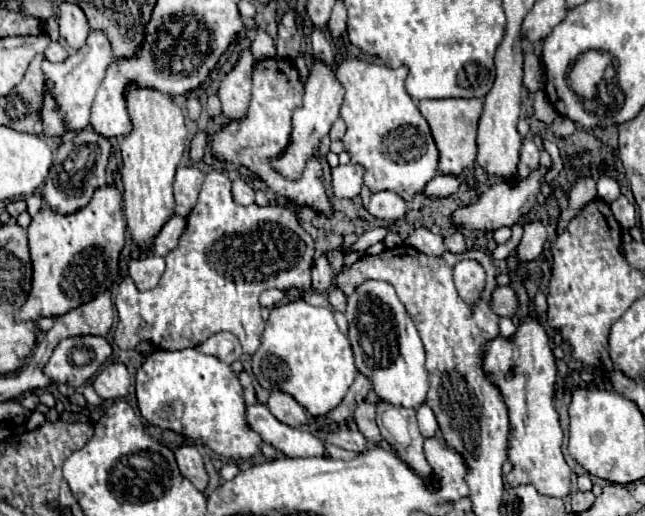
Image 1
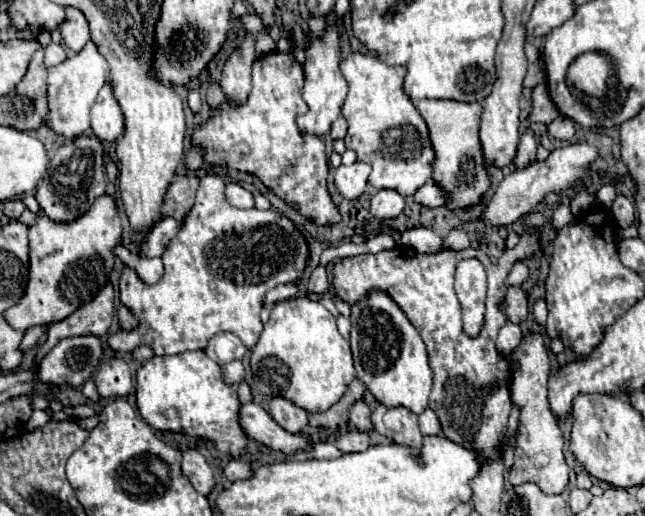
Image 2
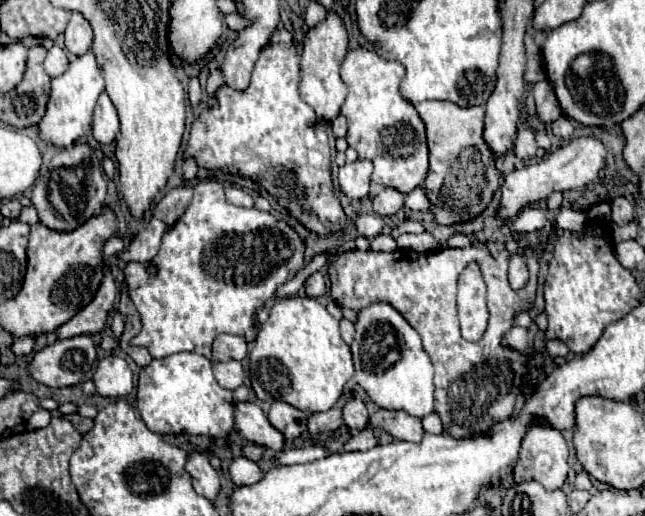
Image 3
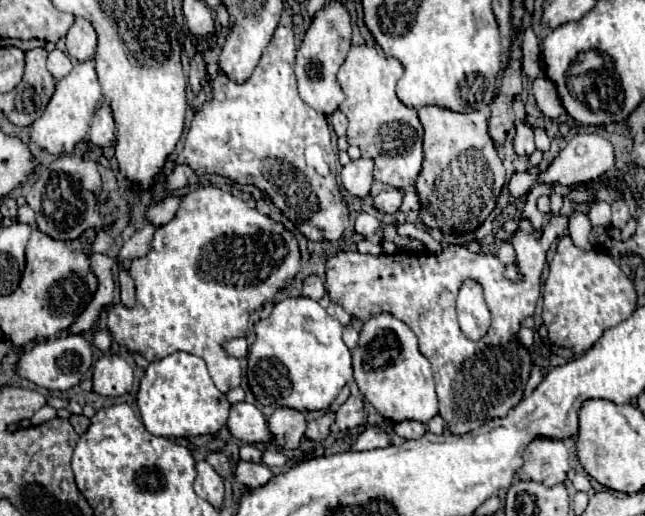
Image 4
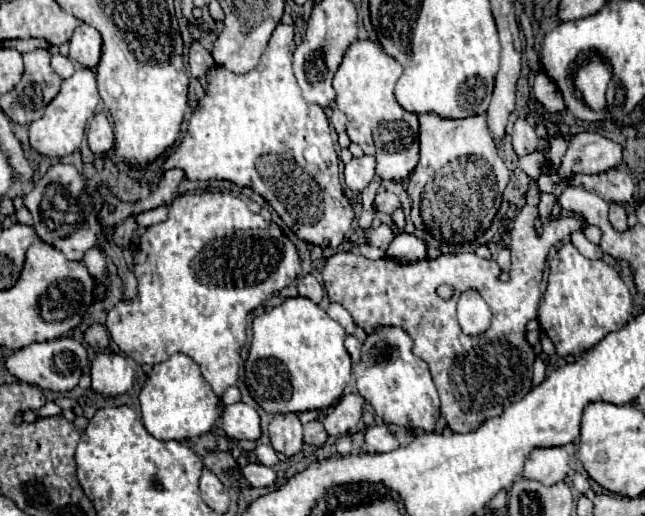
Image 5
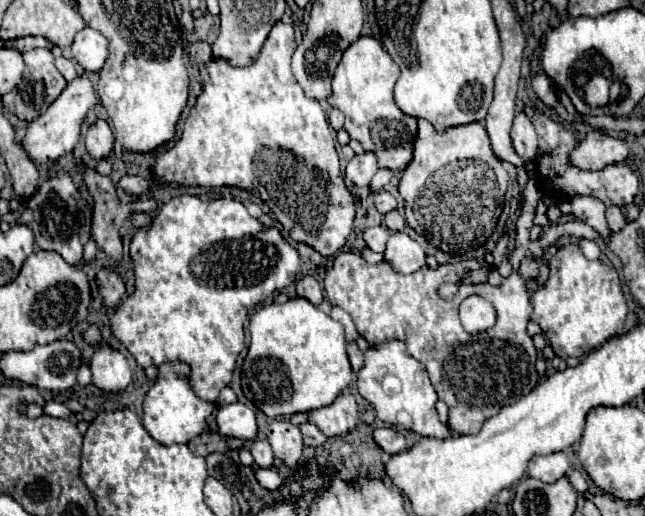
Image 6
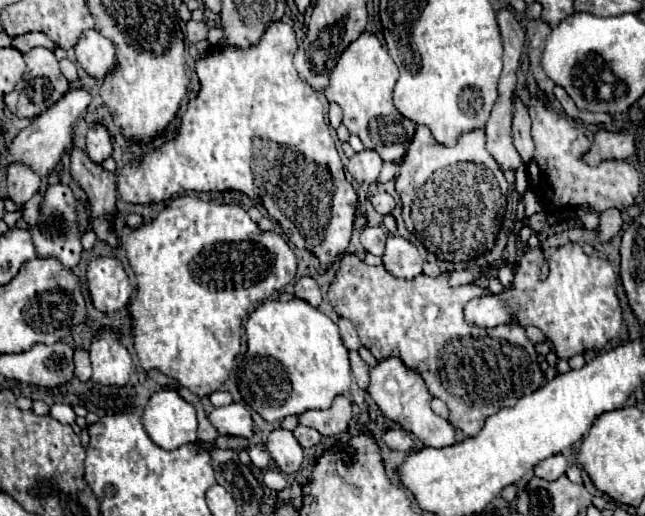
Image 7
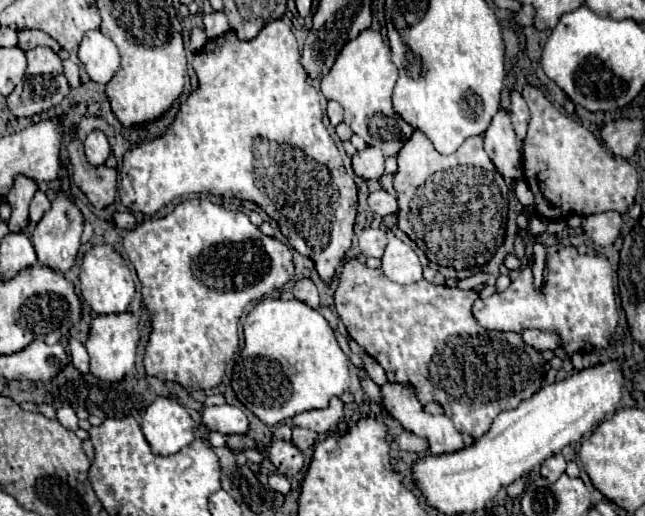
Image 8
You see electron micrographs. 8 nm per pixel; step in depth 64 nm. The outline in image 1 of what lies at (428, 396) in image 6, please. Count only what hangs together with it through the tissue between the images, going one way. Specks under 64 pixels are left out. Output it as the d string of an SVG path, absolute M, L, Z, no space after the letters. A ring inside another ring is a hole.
M364 280L356 292L348 296L346 318L350 322L348 338L354 350L356 368L372 380L374 392L388 404L418 408L428 392L424 346L394 286L380 280Z

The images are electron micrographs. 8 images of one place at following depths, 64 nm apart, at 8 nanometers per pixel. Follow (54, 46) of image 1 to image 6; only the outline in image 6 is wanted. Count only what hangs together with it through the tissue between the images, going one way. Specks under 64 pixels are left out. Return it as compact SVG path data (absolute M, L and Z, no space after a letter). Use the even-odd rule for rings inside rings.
M58 56L54 64L56 64L58 72L60 72L66 80L74 80L74 78L76 78L76 68L74 68L72 60L68 60L68 58L64 58L64 56Z

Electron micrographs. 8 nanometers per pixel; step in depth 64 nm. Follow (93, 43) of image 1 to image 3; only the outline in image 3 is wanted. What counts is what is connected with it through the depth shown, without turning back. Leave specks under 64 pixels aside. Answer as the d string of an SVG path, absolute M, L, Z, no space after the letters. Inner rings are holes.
M88 50L84 56L74 58L68 64L68 70L56 78L52 78L52 90L48 100L48 110L44 118L40 120L40 138L56 144L56 146L72 146L76 140L84 138L90 132L92 122L92 110L96 106L96 100L100 92L104 90L104 78L100 72L100 66L96 62L96 56L92 50Z

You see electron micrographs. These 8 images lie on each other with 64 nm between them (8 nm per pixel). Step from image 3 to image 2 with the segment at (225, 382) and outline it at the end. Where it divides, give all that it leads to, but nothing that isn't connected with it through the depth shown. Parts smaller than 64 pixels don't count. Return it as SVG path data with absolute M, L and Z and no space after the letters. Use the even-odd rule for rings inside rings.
M230 362L224 368L224 378L232 380L232 382L242 382L244 380L244 366L242 362Z

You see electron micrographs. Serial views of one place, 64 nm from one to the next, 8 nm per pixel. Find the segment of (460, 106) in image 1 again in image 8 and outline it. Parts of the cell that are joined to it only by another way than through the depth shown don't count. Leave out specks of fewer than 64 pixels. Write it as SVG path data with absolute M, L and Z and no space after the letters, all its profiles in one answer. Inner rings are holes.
M414 130L412 138L398 152L398 172L394 174L394 190L398 194L400 210L406 210L406 220L410 224L410 238L418 248L440 266L454 266L464 270L470 266L486 264L496 248L504 242L504 226L508 212L508 186L502 174L496 170L482 146L482 136L472 136L454 154L440 154L432 142Z

